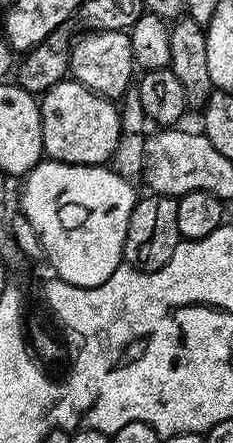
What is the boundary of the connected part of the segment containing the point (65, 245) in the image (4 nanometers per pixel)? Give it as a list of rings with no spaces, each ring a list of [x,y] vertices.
[[[51,159],[41,160],[40,164],[23,178],[24,190],[20,193],[19,212],[34,227],[40,240],[43,256],[48,256],[52,269],[59,280],[89,289],[101,285],[124,260],[124,240],[130,215],[138,200],[138,193],[120,173],[115,173],[108,165],[67,165]]]

